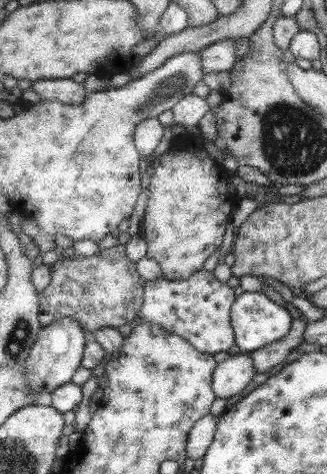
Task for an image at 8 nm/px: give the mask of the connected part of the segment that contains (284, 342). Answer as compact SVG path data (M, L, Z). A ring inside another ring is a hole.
M295 319L291 325L290 332L281 341L272 342L270 345L262 346L261 349L249 353L253 359L254 370L259 373L265 373L271 368L280 367L289 351L302 342L305 325L306 323L303 319Z

